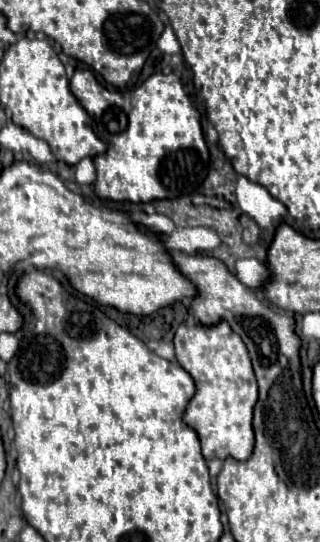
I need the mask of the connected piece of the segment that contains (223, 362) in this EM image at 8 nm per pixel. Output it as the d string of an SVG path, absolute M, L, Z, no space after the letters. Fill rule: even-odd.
M228 322L214 326L180 324L174 336L174 346L178 364L196 382L196 394L184 412L184 422L196 430L202 444L202 456L206 460L224 460L228 456L248 460L254 448L252 410L258 400L258 384L242 338L228 326Z

